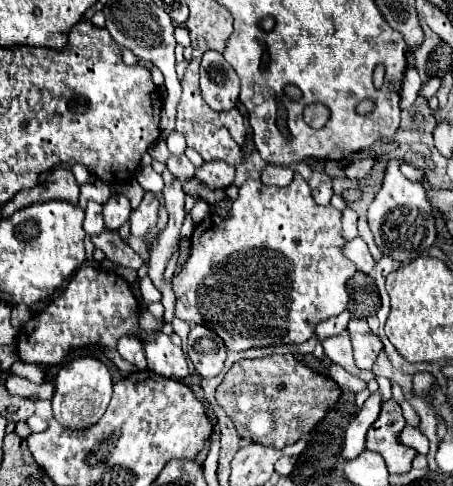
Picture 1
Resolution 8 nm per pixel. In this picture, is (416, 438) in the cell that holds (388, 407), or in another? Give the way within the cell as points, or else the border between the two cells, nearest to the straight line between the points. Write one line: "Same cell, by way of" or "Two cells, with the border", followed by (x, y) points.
Two cells, with the border (406, 424), (404, 426), (404, 429), (401, 431), (400, 442), (402, 442), (404, 446), (412, 447), (417, 452), (417, 454)

